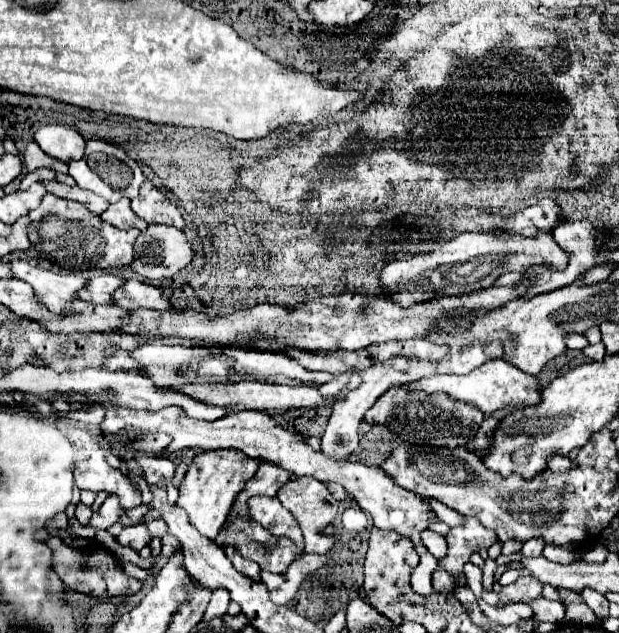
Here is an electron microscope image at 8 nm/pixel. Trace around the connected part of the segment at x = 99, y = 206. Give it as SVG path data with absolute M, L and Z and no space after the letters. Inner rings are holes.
M61 185L61 187L65 187L65 191L61 189L55 195L65 197L65 199L73 199L73 201L79 201L79 203L87 205L87 209L91 209L91 213L95 213L95 215L101 215L109 207L107 201L103 201L99 195L95 195L91 191L85 191L85 189L79 189L79 187L67 187L67 185Z

